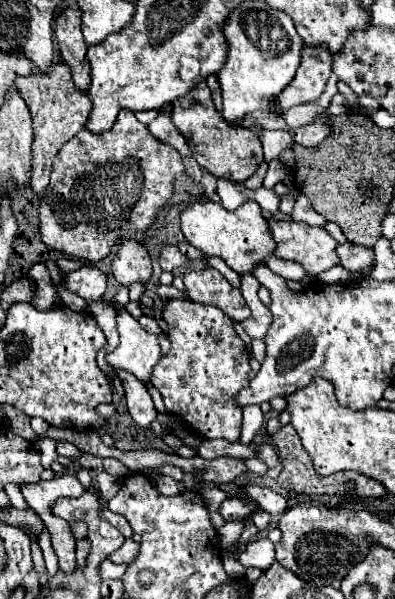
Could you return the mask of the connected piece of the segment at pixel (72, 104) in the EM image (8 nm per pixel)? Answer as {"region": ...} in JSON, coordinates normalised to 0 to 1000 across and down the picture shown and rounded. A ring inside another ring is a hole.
{"region":[[[139,107],[124,114],[124,120],[89,120],[84,127],[43,134],[43,150],[78,184],[84,217],[89,217],[78,314],[99,331],[109,331],[109,324],[124,311],[134,260],[149,254],[149,247],[170,234],[180,234],[205,214],[215,214],[215,204],[230,187],[230,167],[190,147],[170,107]]]}

